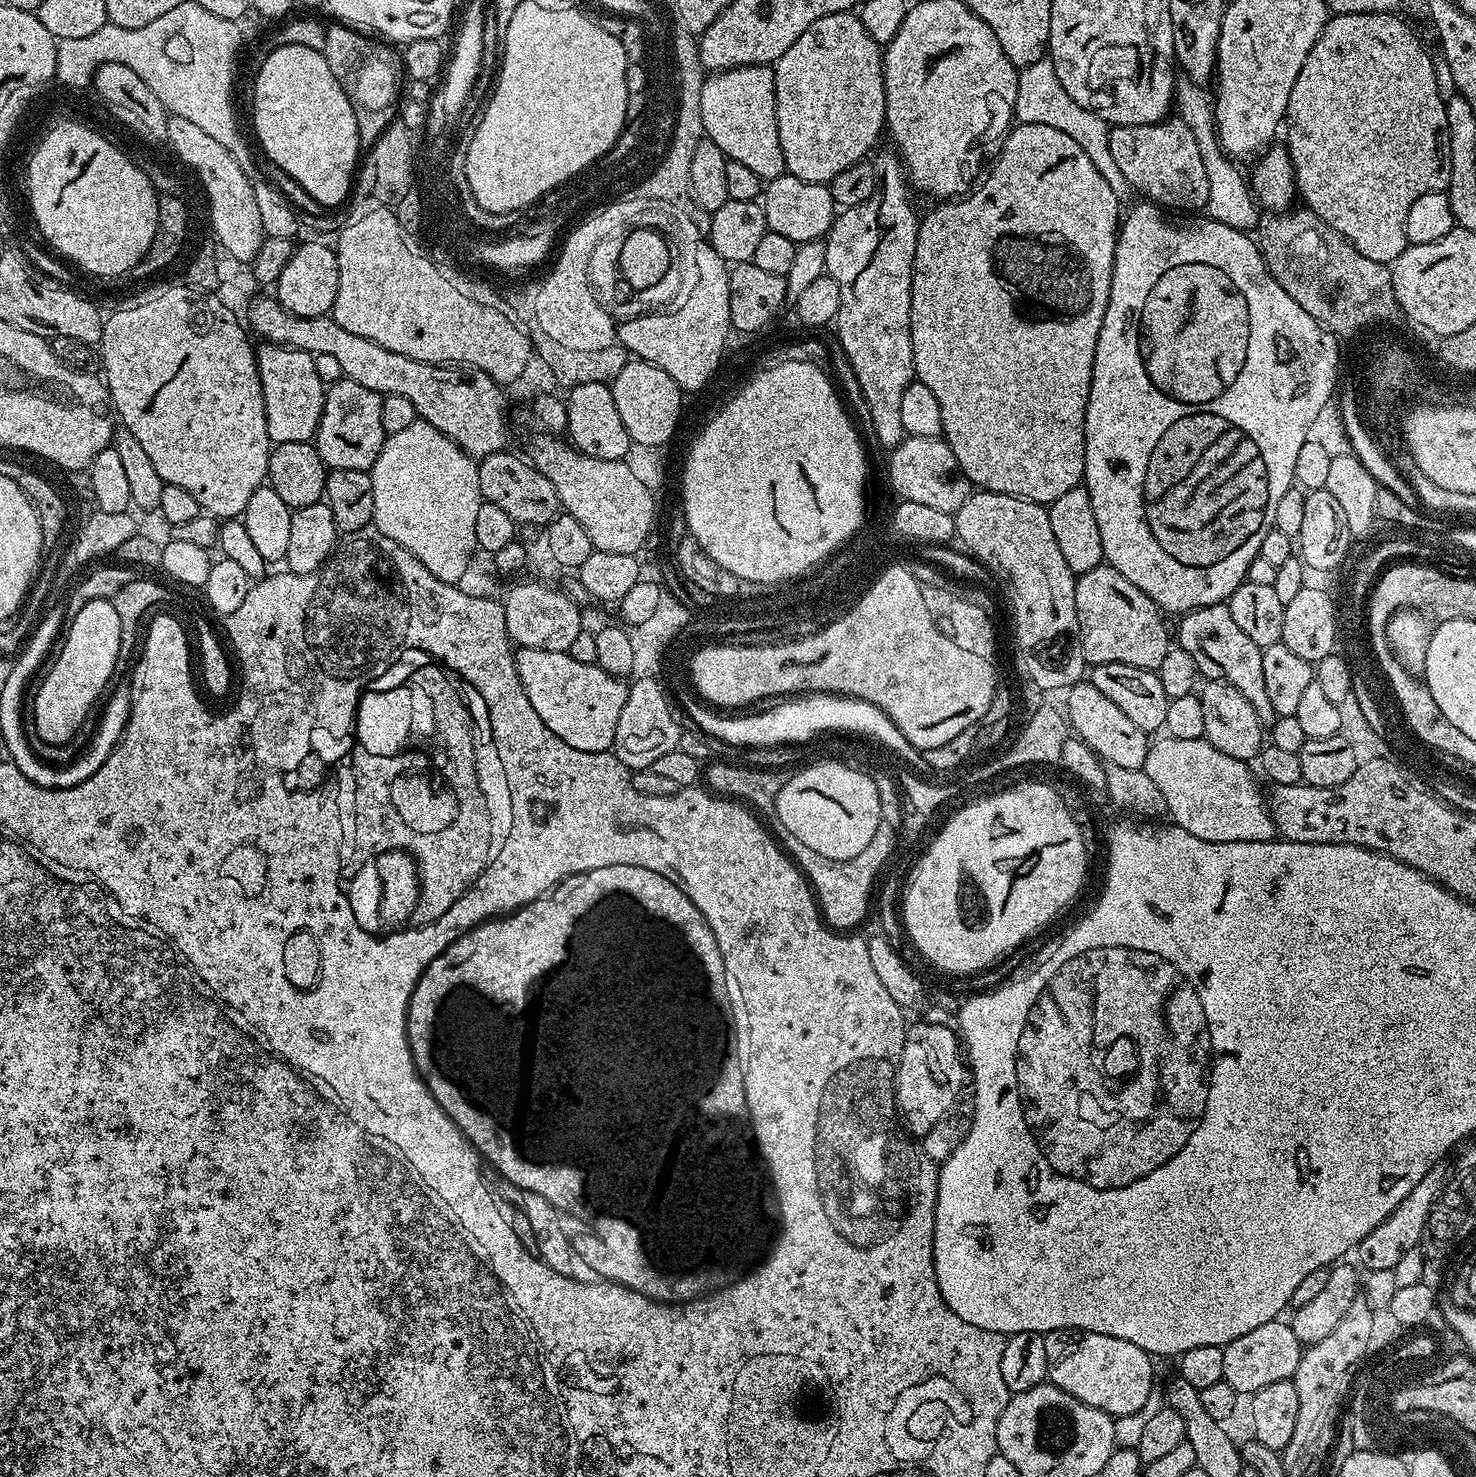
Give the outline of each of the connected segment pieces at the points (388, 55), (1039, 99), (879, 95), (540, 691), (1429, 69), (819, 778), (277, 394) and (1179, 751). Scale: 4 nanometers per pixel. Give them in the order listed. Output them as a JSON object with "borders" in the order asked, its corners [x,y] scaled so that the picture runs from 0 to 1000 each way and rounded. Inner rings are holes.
{"borders":[[[[230,15],[226,17],[226,19],[220,18],[219,37],[221,39],[221,45],[224,45],[224,50],[226,50],[234,66],[237,66],[241,83],[243,83],[245,100],[250,100],[255,97],[256,93],[269,79],[270,71],[272,68],[272,55],[275,51],[274,41],[272,36],[265,29],[253,26],[246,21]]],[[[707,39],[690,47],[691,52],[690,53],[690,64],[688,64],[688,81],[692,84],[705,84],[706,85],[714,85],[714,88],[720,88],[736,102],[736,105],[738,106],[738,110],[741,110],[741,113],[744,114],[744,118],[752,123],[752,129],[755,131],[762,134],[765,132],[766,128],[763,121],[760,121],[760,115],[757,115],[755,107],[752,104],[752,93],[751,93],[751,85],[744,77],[730,72],[725,64],[717,56],[717,49],[714,47],[714,42]]],[[[568,8],[554,12],[554,15],[544,22],[538,31],[535,31],[535,34],[533,34],[533,37],[526,41],[524,48],[527,96],[530,96],[533,118],[540,119],[546,123],[560,125],[570,118],[573,112],[579,112],[594,100],[593,94],[600,89],[599,39],[597,30],[587,23],[582,10]]],[[[350,438],[349,442],[354,467],[356,467],[356,473],[359,473],[359,478],[362,478],[364,486],[367,486],[383,505],[389,505],[389,508],[413,508],[416,494],[419,494],[421,478],[424,478],[426,464],[404,449],[389,448],[384,441]]],[[[909,8],[903,10],[893,23],[890,31],[888,31],[888,37],[885,37],[885,42],[882,42],[879,53],[877,53],[877,61],[874,61],[871,79],[871,100],[875,108],[875,116],[878,119],[880,135],[883,135],[883,137],[887,143],[913,162],[921,172],[940,180],[945,179],[946,175],[954,169],[953,149],[958,137],[970,130],[980,131],[982,123],[982,91],[980,85],[980,66],[974,61],[972,38],[965,33],[964,28],[957,22],[956,18],[947,12],[942,8]]],[[[558,515],[556,517],[550,517],[537,525],[535,525],[526,538],[524,552],[525,555],[528,555],[528,560],[535,562],[535,565],[538,565],[538,567],[541,567],[543,573],[549,573],[549,575],[557,578],[557,581],[575,582],[579,581],[579,578],[584,578],[584,575],[589,571],[589,567],[592,567],[597,557],[595,534],[591,526],[586,523],[587,522],[577,521],[569,515]]],[[[179,232],[173,236],[173,247],[180,275],[180,291],[185,301],[191,299],[209,300],[213,296],[214,289],[218,283],[221,265],[220,257],[215,256],[211,239]]],[[[789,498],[788,500],[784,504],[783,502],[778,503],[774,521],[782,532],[785,532],[787,540],[790,540],[791,552],[793,557],[817,570],[858,570],[865,568],[864,558],[859,550],[857,537],[854,537],[851,531],[852,523],[846,521],[848,520],[846,515],[828,510],[828,508],[815,500],[807,501]]]]}

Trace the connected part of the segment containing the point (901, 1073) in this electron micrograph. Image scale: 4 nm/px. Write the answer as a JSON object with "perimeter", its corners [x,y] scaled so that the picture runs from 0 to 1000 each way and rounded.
{"perimeter":[[[623,692],[614,697],[612,699],[612,708],[611,708],[611,714],[607,718],[607,743],[606,749],[608,751],[609,755],[612,755],[612,758],[615,760],[615,764],[621,768],[629,766],[633,762],[631,759],[633,756],[635,756],[637,759],[643,755],[641,752],[641,745],[648,745],[644,743],[642,738],[638,738],[636,735],[633,735],[633,733],[629,729],[627,724],[627,715],[626,711],[622,708],[625,704],[627,708],[630,710],[641,710],[641,712],[644,712],[644,710],[652,710],[651,705],[649,703],[648,699],[642,697],[641,695],[631,694],[627,692]]]}

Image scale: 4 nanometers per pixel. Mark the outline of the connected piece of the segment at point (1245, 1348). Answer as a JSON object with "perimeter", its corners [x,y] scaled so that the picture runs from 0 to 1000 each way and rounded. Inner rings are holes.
{"perimeter":[[[865,892],[852,898],[841,903],[841,906],[836,906],[829,911],[828,930],[831,937],[836,938],[838,944],[848,944],[855,941],[855,938],[863,938],[863,936],[875,934],[879,928],[882,911],[877,903],[875,896]]]}

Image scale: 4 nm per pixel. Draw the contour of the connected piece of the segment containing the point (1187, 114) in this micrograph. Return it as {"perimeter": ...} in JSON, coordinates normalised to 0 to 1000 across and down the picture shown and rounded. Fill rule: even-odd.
{"perimeter":[[[804,53],[797,55],[797,64],[795,73],[798,77],[798,81],[808,85],[809,93],[814,98],[816,104],[816,112],[820,123],[820,134],[817,146],[819,149],[828,150],[828,153],[833,153],[839,157],[848,158],[852,154],[855,147],[854,142],[851,137],[851,133],[848,132],[846,123],[839,116],[838,112],[829,104],[827,94],[824,90],[824,77],[822,68],[816,63],[816,59],[812,58]]]}

